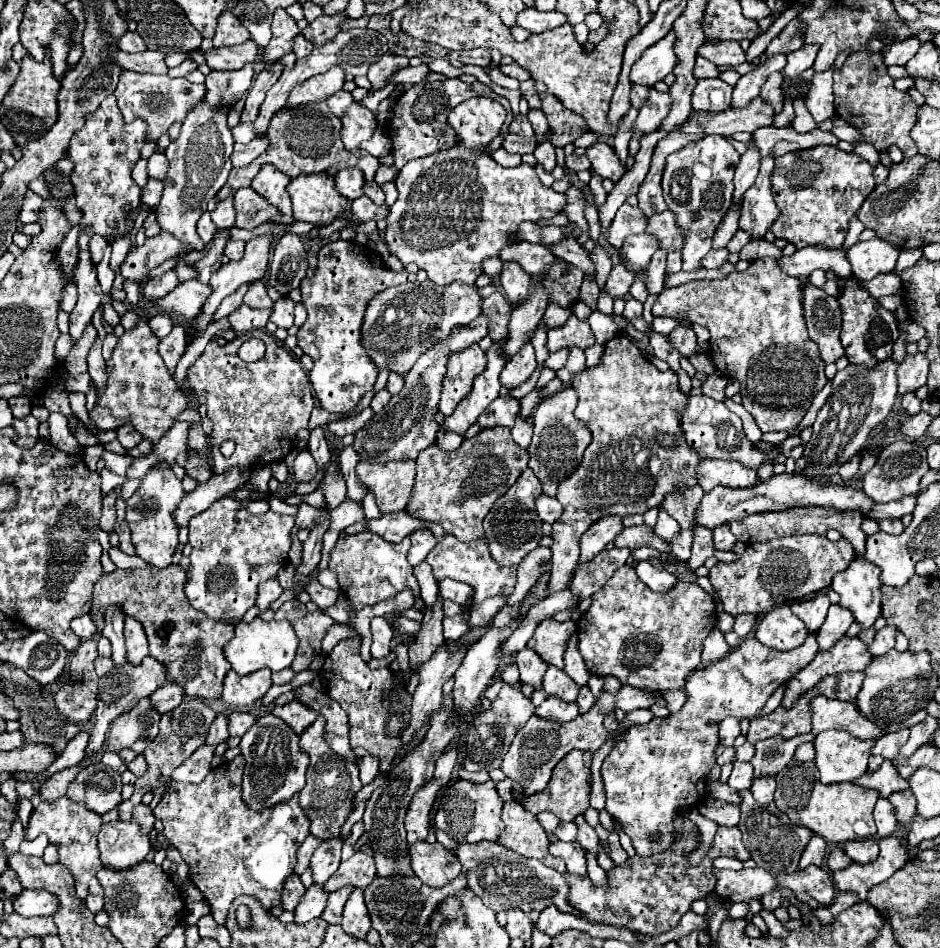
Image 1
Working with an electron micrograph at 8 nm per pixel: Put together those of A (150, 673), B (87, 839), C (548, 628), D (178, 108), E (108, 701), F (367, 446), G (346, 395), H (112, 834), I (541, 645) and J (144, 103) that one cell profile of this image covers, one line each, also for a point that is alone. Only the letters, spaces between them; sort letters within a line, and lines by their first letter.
A E
B
C I
D J
F
G
H

